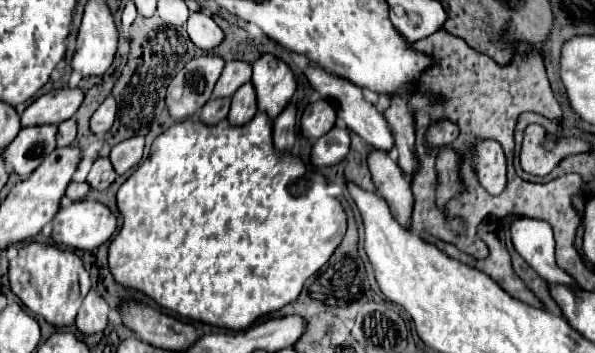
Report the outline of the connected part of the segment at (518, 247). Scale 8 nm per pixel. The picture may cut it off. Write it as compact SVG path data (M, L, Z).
M519 219L511 225L511 239L515 245L515 251L547 281L551 281L553 285L571 285L577 287L573 277L569 277L563 269L557 267L555 259L553 259L553 249L555 249L555 241L553 241L553 231L547 225L547 221L539 221L539 219Z

